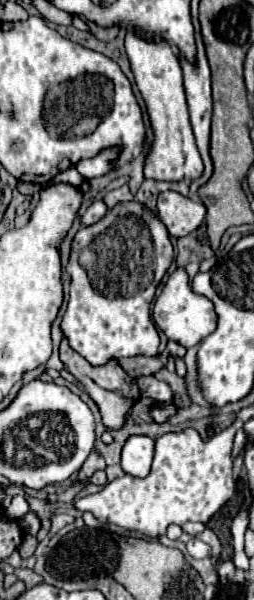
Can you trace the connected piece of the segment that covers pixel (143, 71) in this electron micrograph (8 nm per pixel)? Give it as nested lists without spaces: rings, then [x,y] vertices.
[[[127,28],[125,48],[155,132],[151,152],[145,158],[145,178],[193,180],[201,176],[203,162],[199,158],[191,124],[189,124],[185,92],[183,92],[183,76],[181,76],[177,54],[173,52],[171,44],[155,44],[155,40],[147,40],[147,36],[139,36],[139,32],[131,32],[131,28]]]

